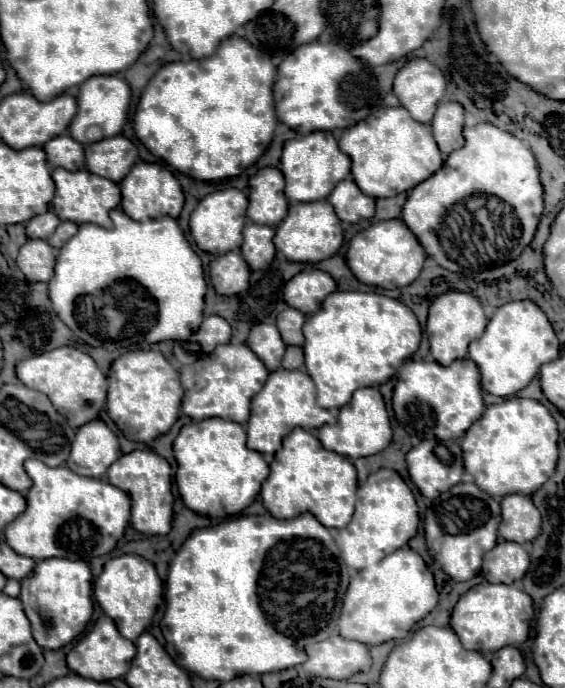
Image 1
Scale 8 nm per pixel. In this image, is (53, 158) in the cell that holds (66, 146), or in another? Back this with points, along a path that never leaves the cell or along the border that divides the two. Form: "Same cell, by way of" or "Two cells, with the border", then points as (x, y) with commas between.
Same cell, by way of (56, 150)

